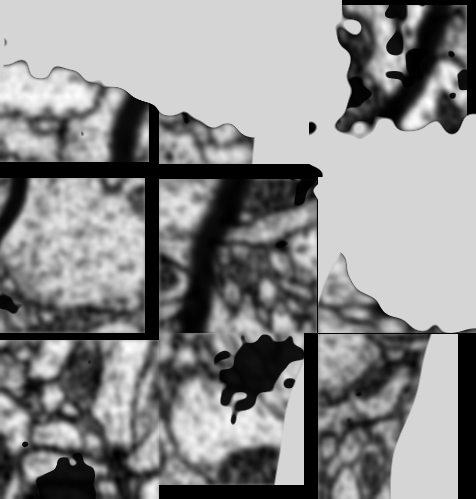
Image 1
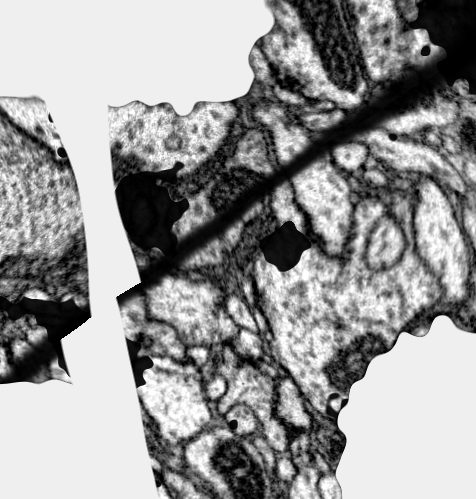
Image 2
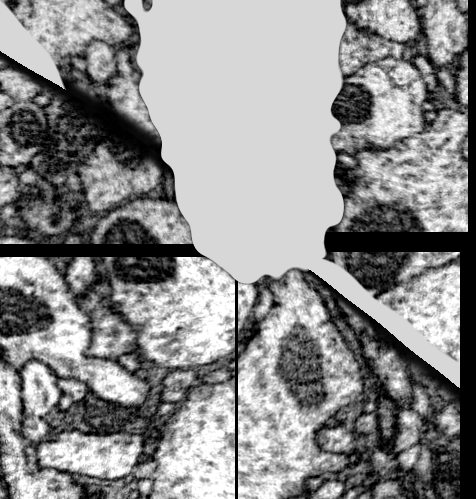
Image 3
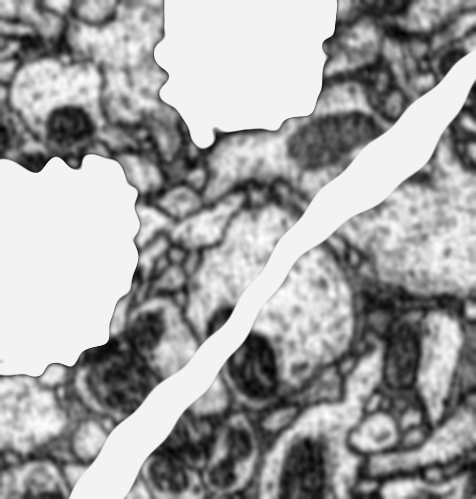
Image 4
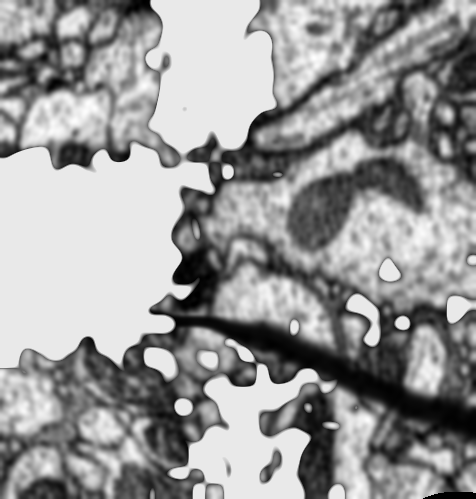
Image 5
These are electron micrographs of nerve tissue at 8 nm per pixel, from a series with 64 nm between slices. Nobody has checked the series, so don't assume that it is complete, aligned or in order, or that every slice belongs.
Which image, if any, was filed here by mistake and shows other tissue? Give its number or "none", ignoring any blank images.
2

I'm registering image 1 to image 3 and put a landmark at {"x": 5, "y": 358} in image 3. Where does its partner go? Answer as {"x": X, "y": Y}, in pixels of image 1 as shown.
{"x": 36, "y": 459}

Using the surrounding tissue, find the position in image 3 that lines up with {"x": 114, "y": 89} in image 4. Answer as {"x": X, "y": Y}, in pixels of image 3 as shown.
{"x": 386, "y": 145}

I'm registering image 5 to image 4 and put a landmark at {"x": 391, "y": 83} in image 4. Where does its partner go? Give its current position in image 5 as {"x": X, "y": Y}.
{"x": 397, "y": 111}

